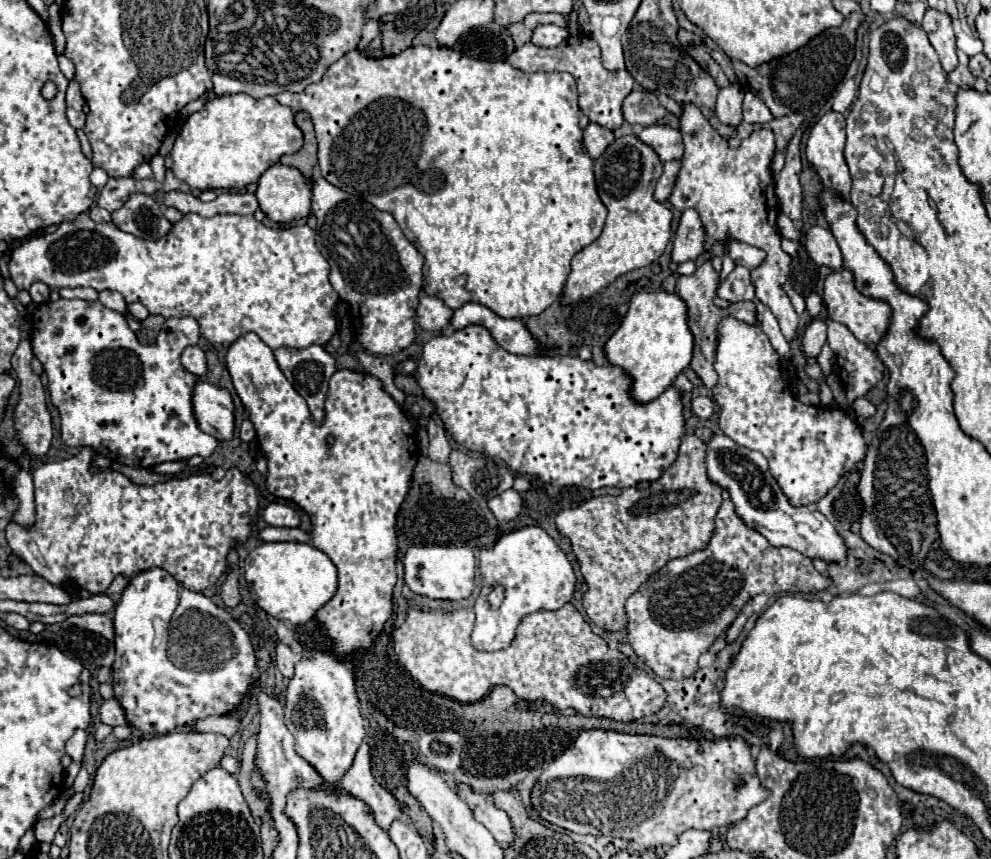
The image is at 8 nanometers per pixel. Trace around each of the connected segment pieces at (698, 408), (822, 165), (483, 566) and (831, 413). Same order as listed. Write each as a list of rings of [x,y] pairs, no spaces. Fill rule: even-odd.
[[[698,396],[692,400],[692,412],[698,416],[698,418],[710,418],[712,412],[714,412],[714,402],[706,396]]]
[[[826,112],[810,130],[806,142],[806,158],[816,168],[824,188],[834,188],[848,198],[850,172],[844,158],[846,118],[840,112]]]
[[[524,526],[500,536],[492,546],[480,548],[478,560],[482,588],[474,604],[476,622],[472,630],[472,644],[476,650],[494,652],[508,648],[510,642],[516,638],[520,622],[526,616],[540,610],[554,612],[572,598],[576,586],[572,564],[568,562],[560,546],[540,526]],[[494,586],[504,588],[504,600],[498,608],[492,608],[488,602],[488,594]]]
[[[728,314],[720,320],[716,336],[718,384],[712,396],[718,404],[720,430],[736,444],[766,456],[772,476],[792,506],[818,502],[844,472],[864,458],[866,442],[858,424],[840,408],[802,404],[782,376],[780,356],[758,324],[746,324]]]

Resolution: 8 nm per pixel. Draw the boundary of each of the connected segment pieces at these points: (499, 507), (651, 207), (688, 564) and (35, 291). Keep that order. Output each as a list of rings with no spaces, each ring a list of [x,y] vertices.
[[[506,490],[498,496],[494,496],[492,500],[488,500],[488,508],[492,510],[492,514],[496,516],[498,522],[508,522],[514,520],[520,510],[522,510],[522,498],[516,490]]]
[[[636,136],[616,138],[608,150],[594,160],[594,176],[602,204],[608,208],[604,230],[596,242],[582,248],[572,258],[572,272],[564,284],[562,304],[588,300],[600,294],[618,276],[652,264],[670,240],[672,212],[652,196],[654,184],[662,174],[662,162],[650,146]]]
[[[724,494],[724,502],[716,514],[716,530],[708,546],[684,558],[670,560],[658,574],[650,576],[638,588],[638,592],[634,592],[626,600],[628,644],[656,676],[676,678],[676,680],[686,678],[698,670],[698,658],[710,648],[710,644],[720,636],[720,632],[734,622],[734,618],[738,616],[738,612],[742,610],[748,598],[754,598],[760,592],[766,592],[768,596],[784,594],[784,592],[810,594],[828,588],[828,584],[830,578],[822,576],[812,566],[812,560],[808,556],[792,548],[774,548],[762,534],[748,530],[748,526],[744,526],[744,522],[740,522],[738,514],[734,512],[730,498]]]
[[[35,282],[28,290],[31,296],[32,304],[42,304],[42,302],[48,302],[50,296],[50,288],[42,282]]]

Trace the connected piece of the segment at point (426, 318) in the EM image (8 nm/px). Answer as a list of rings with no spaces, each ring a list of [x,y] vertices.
[[[420,294],[420,302],[416,308],[414,322],[424,330],[442,330],[450,324],[452,310],[444,306],[444,302],[436,296]]]

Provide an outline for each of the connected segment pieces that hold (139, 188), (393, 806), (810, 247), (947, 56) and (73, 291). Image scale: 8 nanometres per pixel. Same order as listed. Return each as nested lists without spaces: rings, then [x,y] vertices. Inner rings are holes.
[[[108,178],[106,186],[100,188],[96,204],[108,212],[118,210],[132,192],[154,194],[158,184],[154,180],[134,180],[134,178]]]
[[[366,742],[358,748],[352,766],[342,776],[340,788],[356,798],[362,798],[372,808],[376,824],[384,830],[390,828],[392,820],[402,816],[402,810],[394,796],[384,790],[370,772],[370,748]]]
[[[812,226],[806,236],[804,236],[804,248],[806,254],[822,266],[828,266],[832,270],[842,268],[842,254],[840,248],[836,244],[836,238],[832,236],[832,232],[828,228],[820,228],[820,226]]]
[[[928,8],[922,20],[922,28],[930,38],[930,44],[940,56],[942,68],[946,74],[950,74],[958,66],[958,56],[956,56],[956,44],[954,44],[954,30],[952,30],[952,20],[948,14]]]
[[[64,288],[60,290],[62,298],[82,298],[82,300],[98,300],[98,292],[92,288]]]

